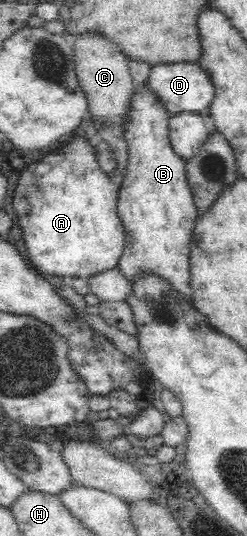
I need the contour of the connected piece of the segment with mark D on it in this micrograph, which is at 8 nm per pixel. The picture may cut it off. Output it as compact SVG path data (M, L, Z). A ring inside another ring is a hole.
M198 61L167 63L151 66L149 79L155 93L163 100L170 115L180 112L198 112L208 109L215 97L215 87L206 69Z

